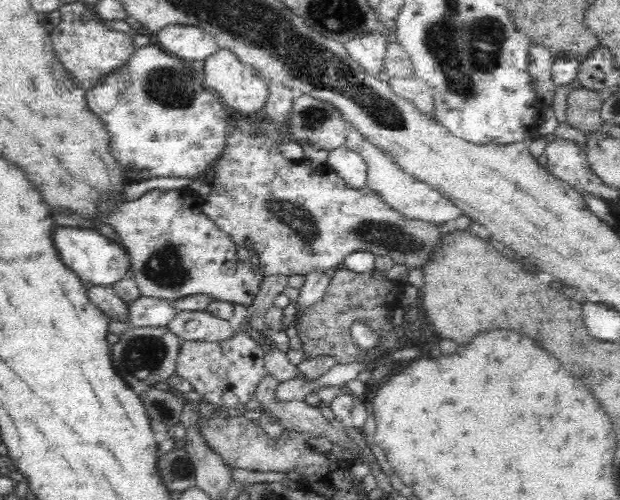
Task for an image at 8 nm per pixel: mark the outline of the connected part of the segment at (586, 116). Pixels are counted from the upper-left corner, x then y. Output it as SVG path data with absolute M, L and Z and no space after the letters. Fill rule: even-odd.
M585 88L571 89L566 101L566 123L586 134L604 130L604 121L601 118L603 101L596 91Z

